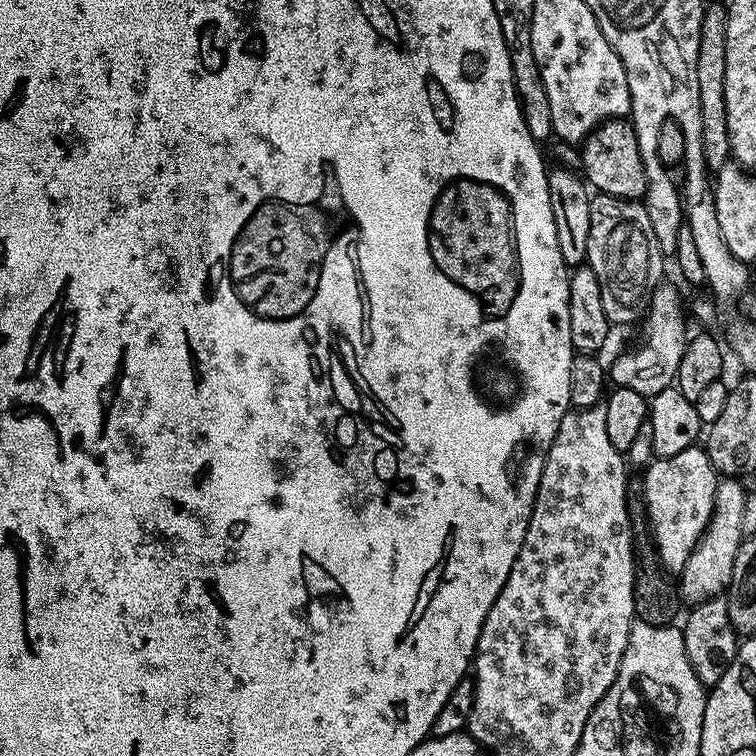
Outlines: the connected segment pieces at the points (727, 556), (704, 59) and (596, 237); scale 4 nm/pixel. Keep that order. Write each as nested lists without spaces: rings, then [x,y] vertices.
[[[724,478],[716,485],[710,522],[702,538],[698,538],[694,550],[690,550],[686,566],[678,573],[678,591],[685,605],[695,606],[707,600],[717,599],[732,580],[734,558],[738,558],[740,543],[746,539],[742,534],[742,514],[746,510],[749,489],[740,484],[743,483],[739,479]]]
[[[709,3],[704,10],[702,30],[698,42],[698,102],[702,106],[702,154],[706,156],[709,169],[715,170],[729,163],[732,151],[730,150],[730,133],[726,127],[726,97],[724,93],[724,78],[726,76],[726,18],[728,9],[723,3]]]
[[[599,194],[592,196],[590,246],[586,264],[594,270],[598,278],[598,286],[602,290],[602,310],[606,310],[606,318],[609,322],[613,325],[632,324],[647,313],[648,303],[652,300],[652,291],[665,279],[662,261],[664,260],[656,247],[654,227],[650,224],[650,217],[643,203]]]

